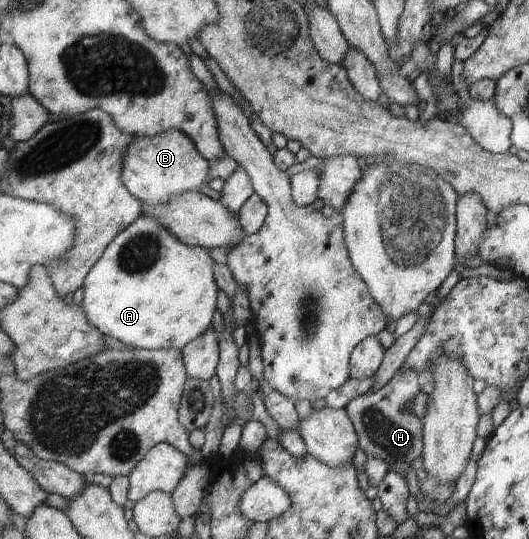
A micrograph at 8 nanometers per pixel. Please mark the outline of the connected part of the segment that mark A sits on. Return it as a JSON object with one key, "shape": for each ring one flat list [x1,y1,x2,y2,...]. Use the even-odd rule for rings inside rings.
{"shape":[[142,215,124,231,118,232,102,257,90,268,83,282,81,309,87,320,103,335,115,337,128,347,150,351,166,348,181,350,212,324,218,293,213,263,209,250,182,243,156,220]]}

